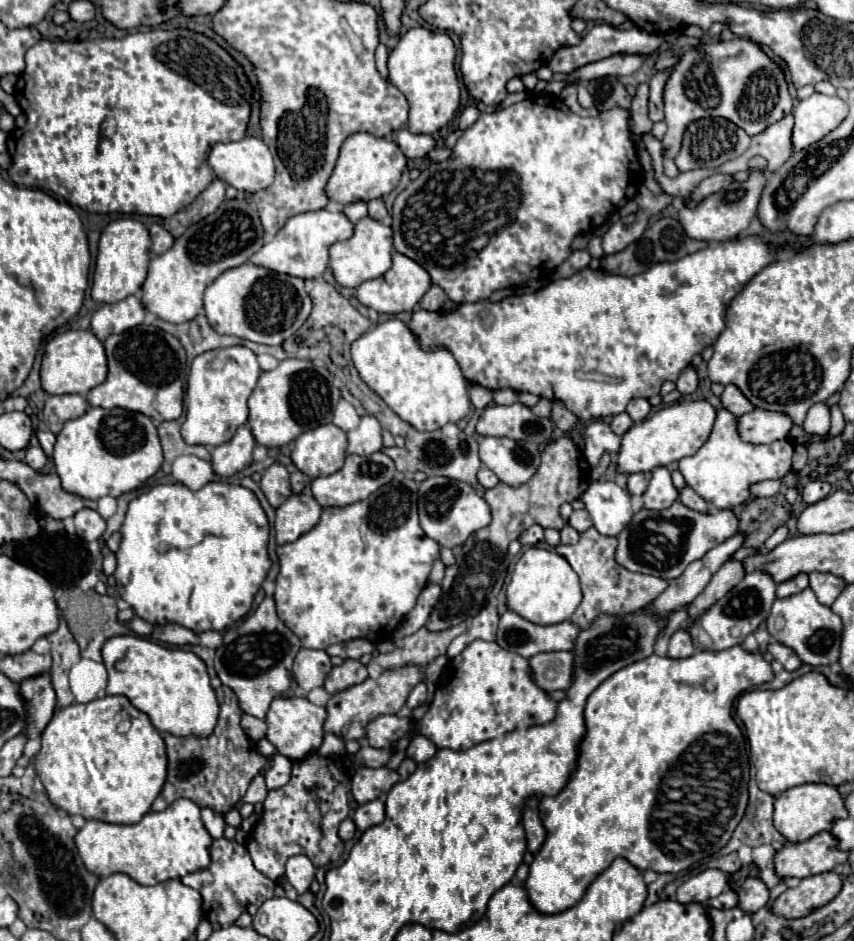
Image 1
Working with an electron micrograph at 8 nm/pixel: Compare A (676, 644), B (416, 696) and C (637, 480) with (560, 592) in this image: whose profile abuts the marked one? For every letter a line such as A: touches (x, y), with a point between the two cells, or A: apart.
A: apart
B: apart
C: apart

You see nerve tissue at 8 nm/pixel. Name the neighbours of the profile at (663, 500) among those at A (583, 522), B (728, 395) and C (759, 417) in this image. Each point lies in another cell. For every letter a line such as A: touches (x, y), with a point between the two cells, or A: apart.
A: apart
B: apart
C: apart

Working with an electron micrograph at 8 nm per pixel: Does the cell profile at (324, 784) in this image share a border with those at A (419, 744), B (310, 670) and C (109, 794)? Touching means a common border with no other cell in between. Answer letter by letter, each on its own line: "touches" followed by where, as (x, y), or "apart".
A: apart
B: apart
C: apart

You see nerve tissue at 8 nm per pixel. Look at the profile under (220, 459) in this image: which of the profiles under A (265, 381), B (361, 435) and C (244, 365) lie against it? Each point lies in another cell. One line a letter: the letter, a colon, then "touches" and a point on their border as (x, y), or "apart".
A: touches (252, 432)
B: apart
C: touches (229, 438)

